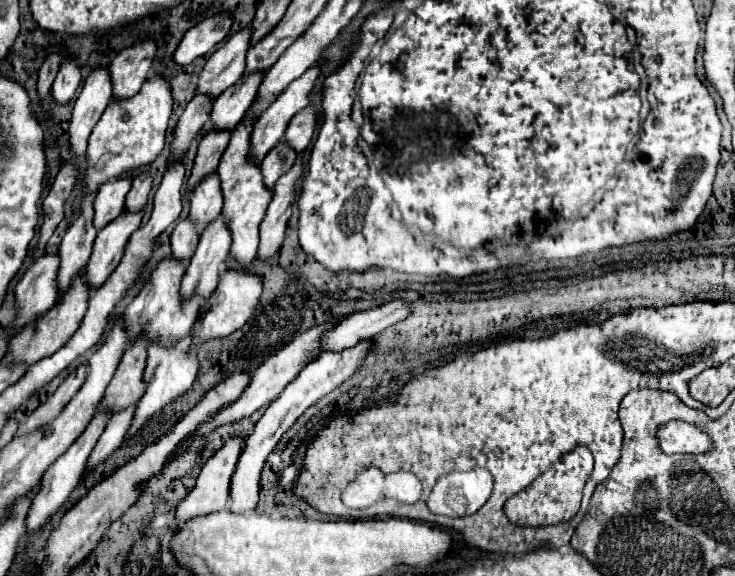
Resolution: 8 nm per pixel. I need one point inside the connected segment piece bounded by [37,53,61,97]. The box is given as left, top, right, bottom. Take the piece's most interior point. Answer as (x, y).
(49, 69)

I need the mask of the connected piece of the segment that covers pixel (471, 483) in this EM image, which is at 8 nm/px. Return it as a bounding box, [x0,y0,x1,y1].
[427,469,493,517]

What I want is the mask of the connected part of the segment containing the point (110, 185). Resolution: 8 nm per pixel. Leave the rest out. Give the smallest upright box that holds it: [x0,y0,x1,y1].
[93,177,131,229]

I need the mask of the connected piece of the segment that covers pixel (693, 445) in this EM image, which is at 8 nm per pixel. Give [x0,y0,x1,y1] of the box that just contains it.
[657,421,713,455]

